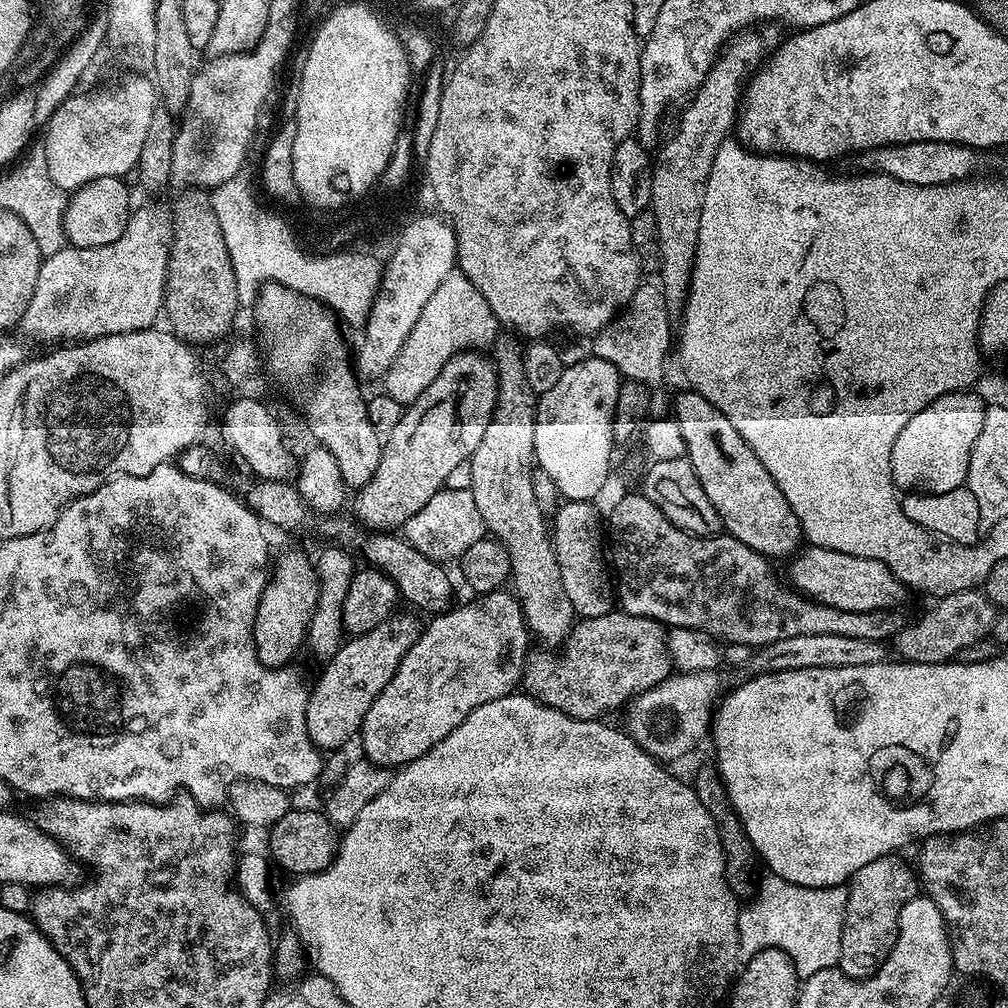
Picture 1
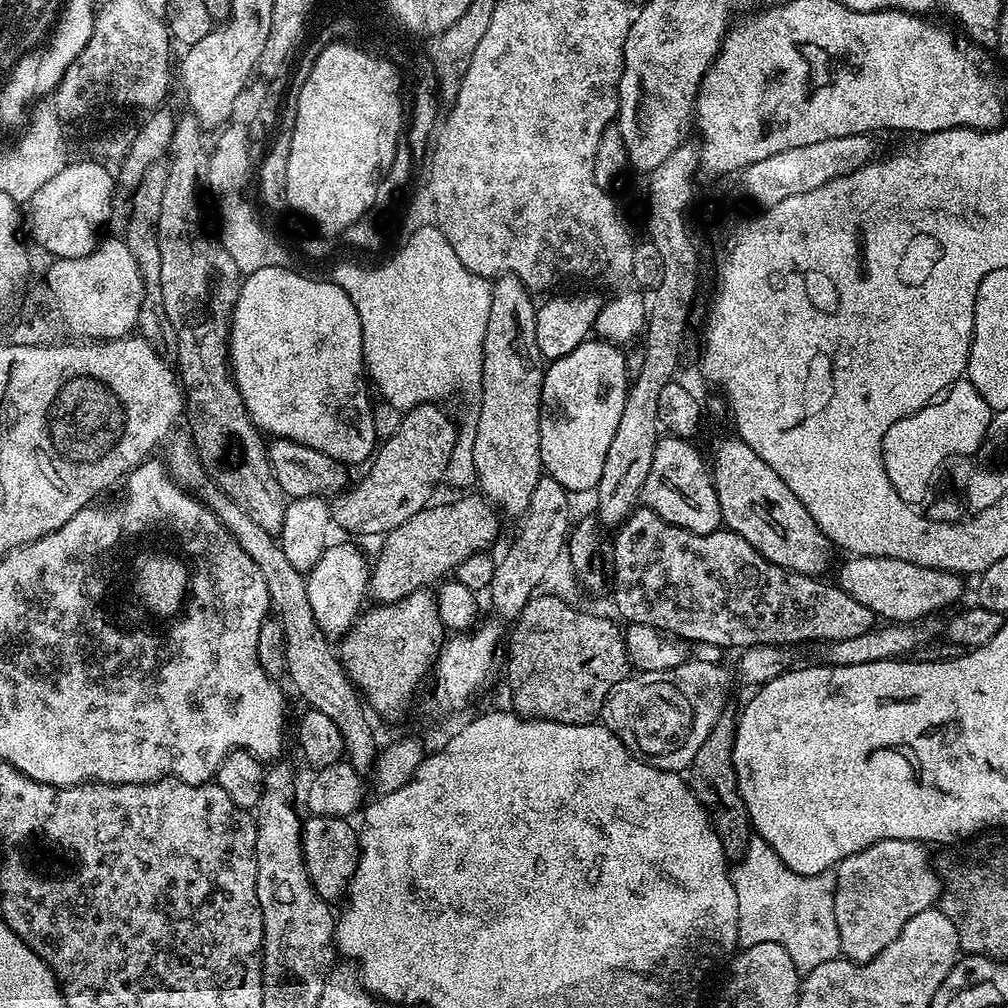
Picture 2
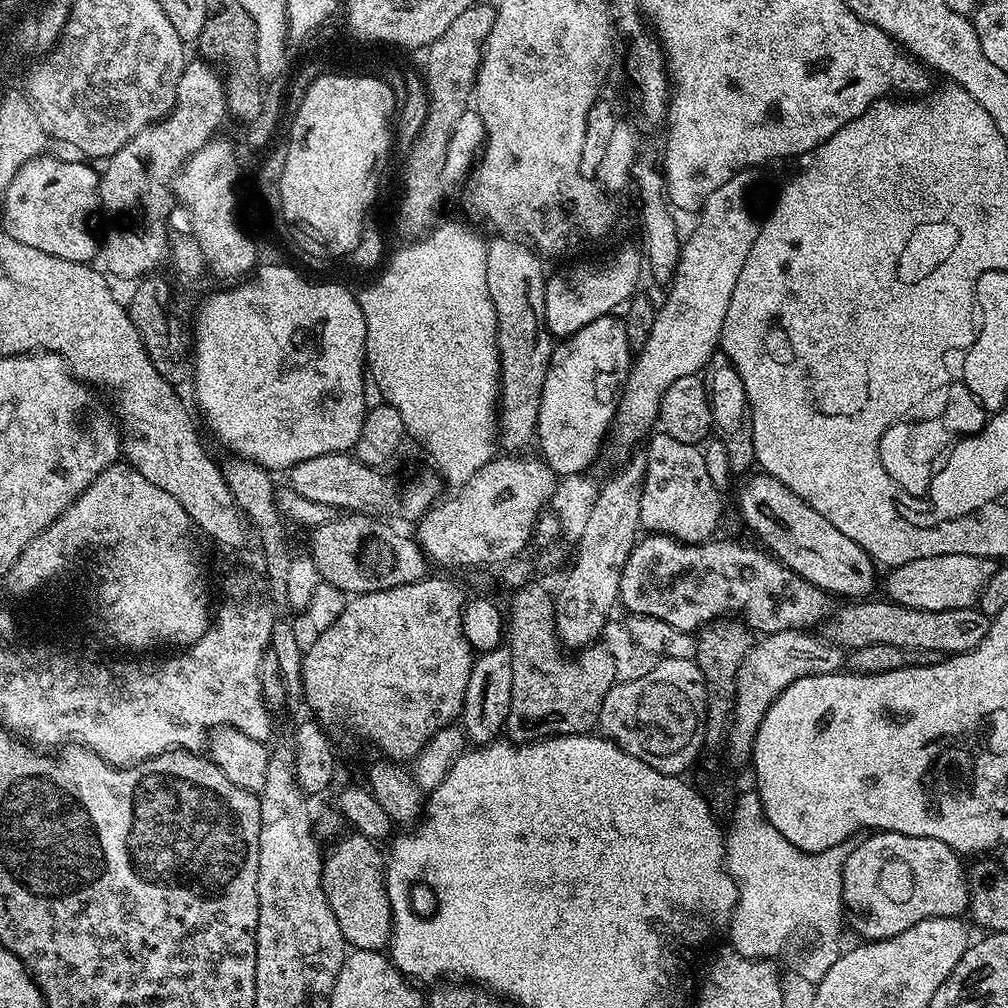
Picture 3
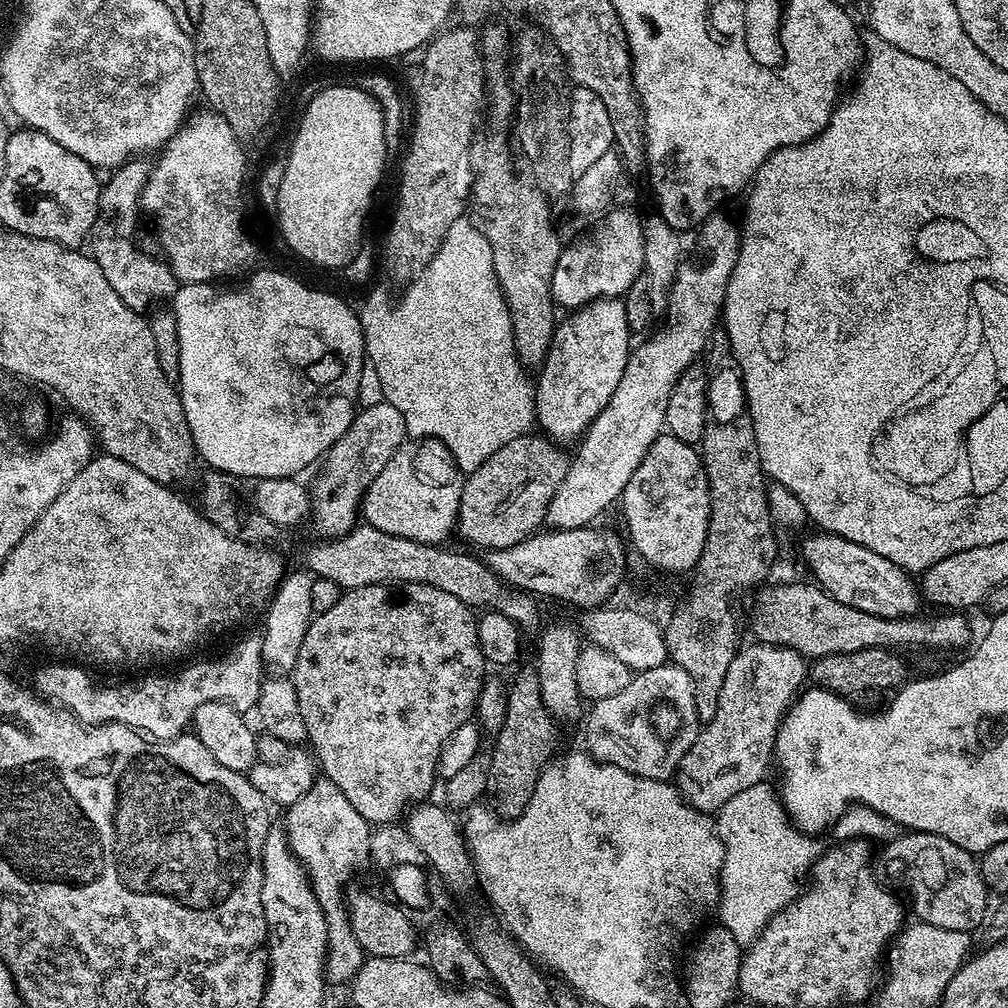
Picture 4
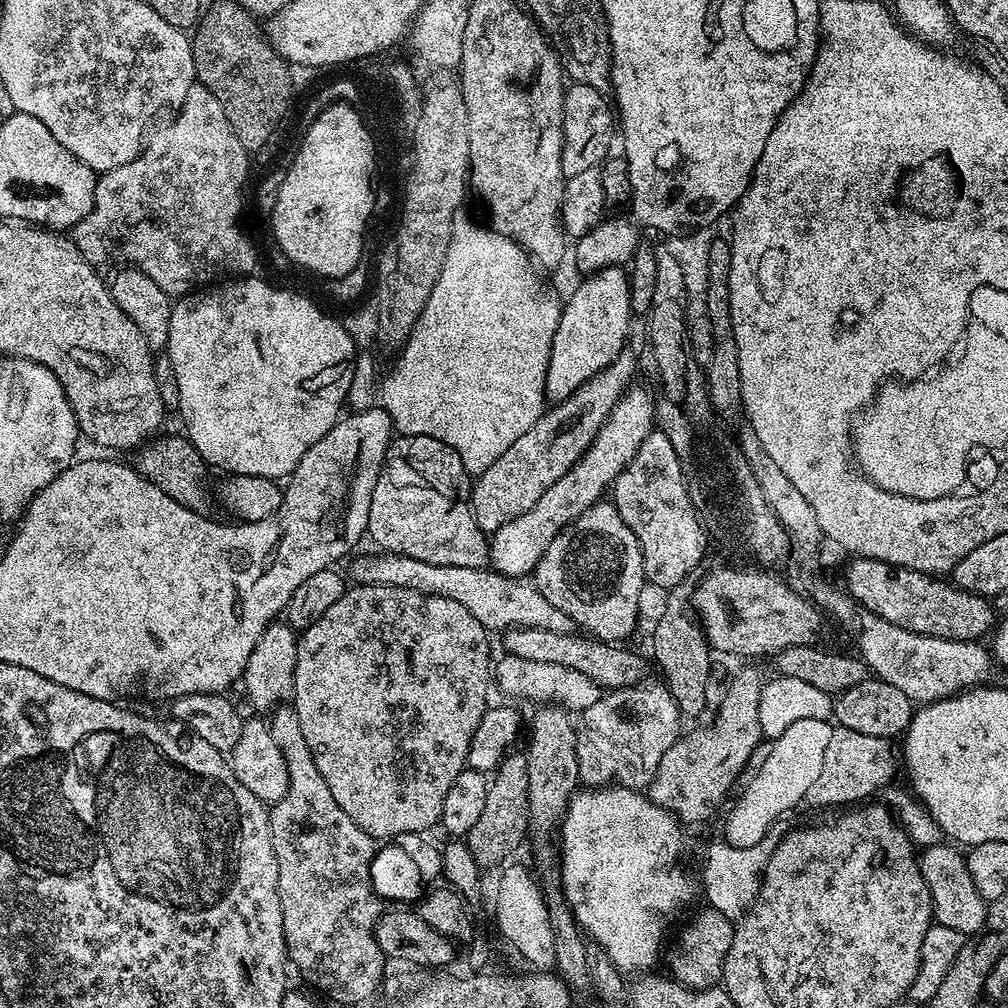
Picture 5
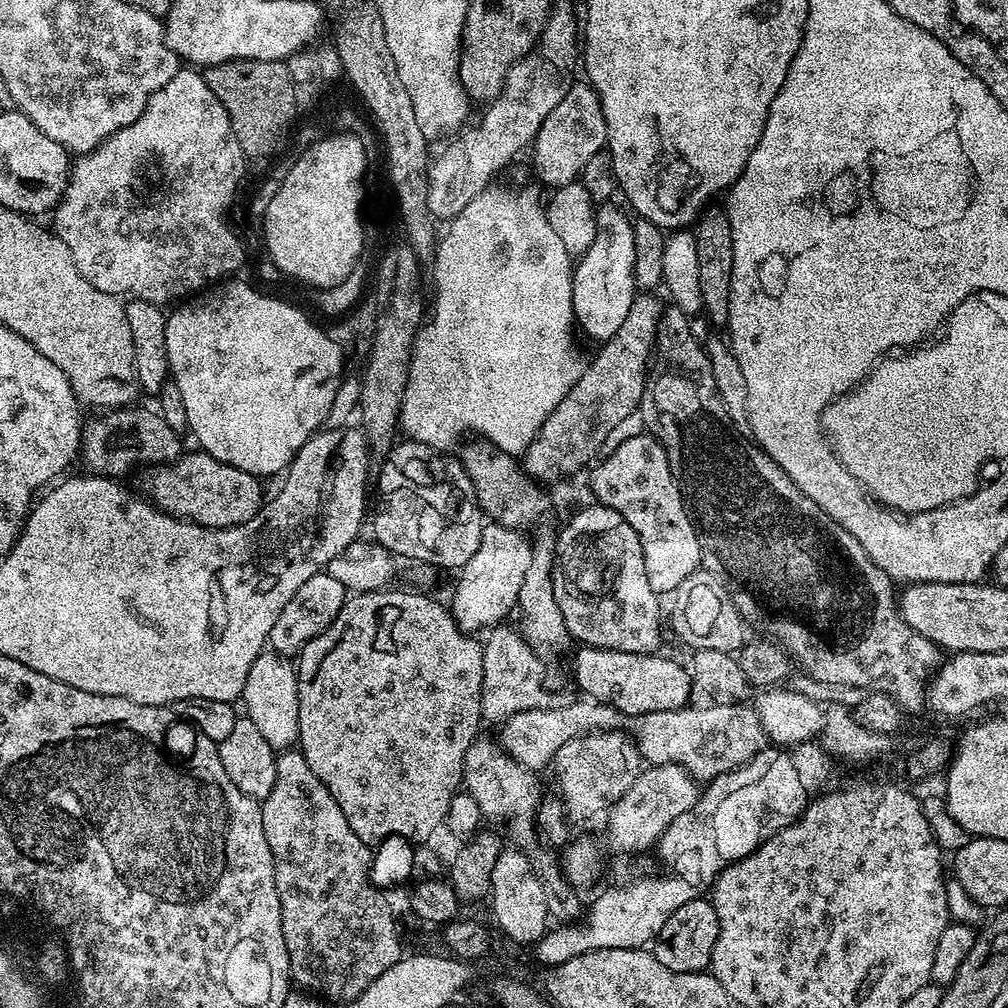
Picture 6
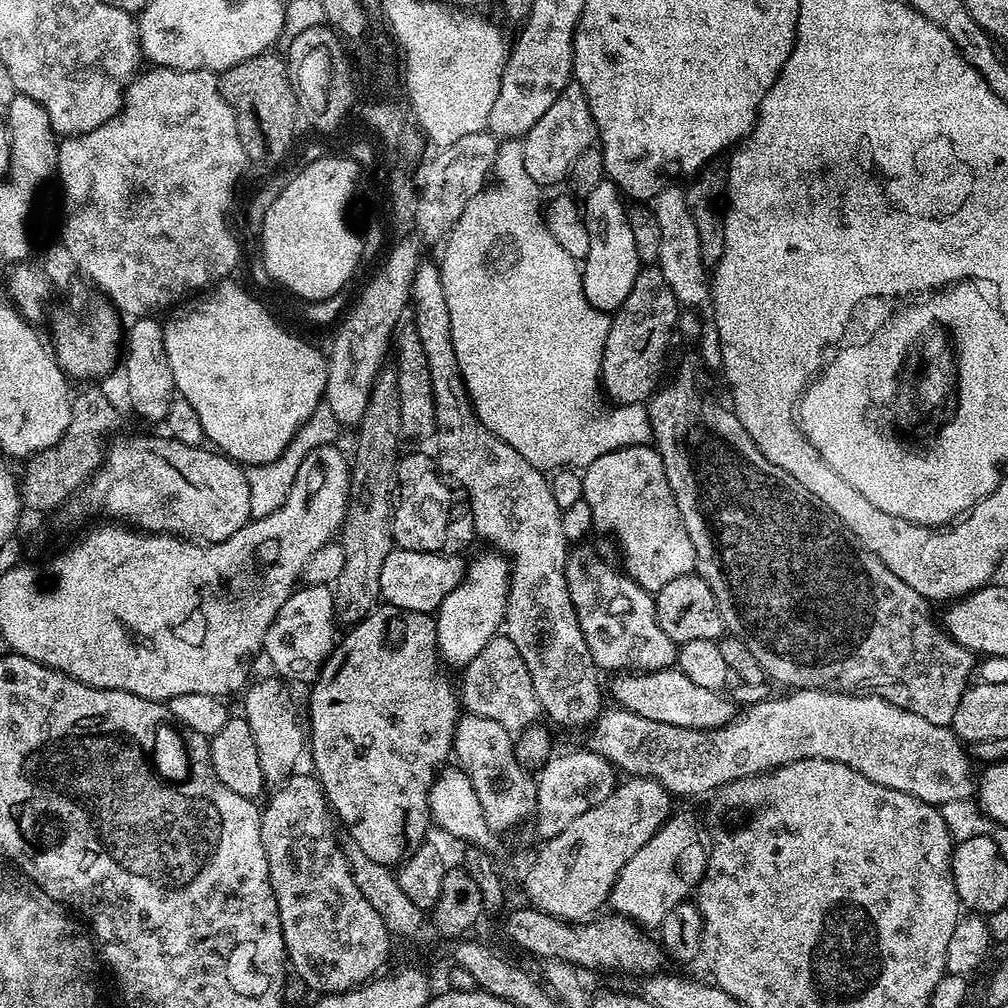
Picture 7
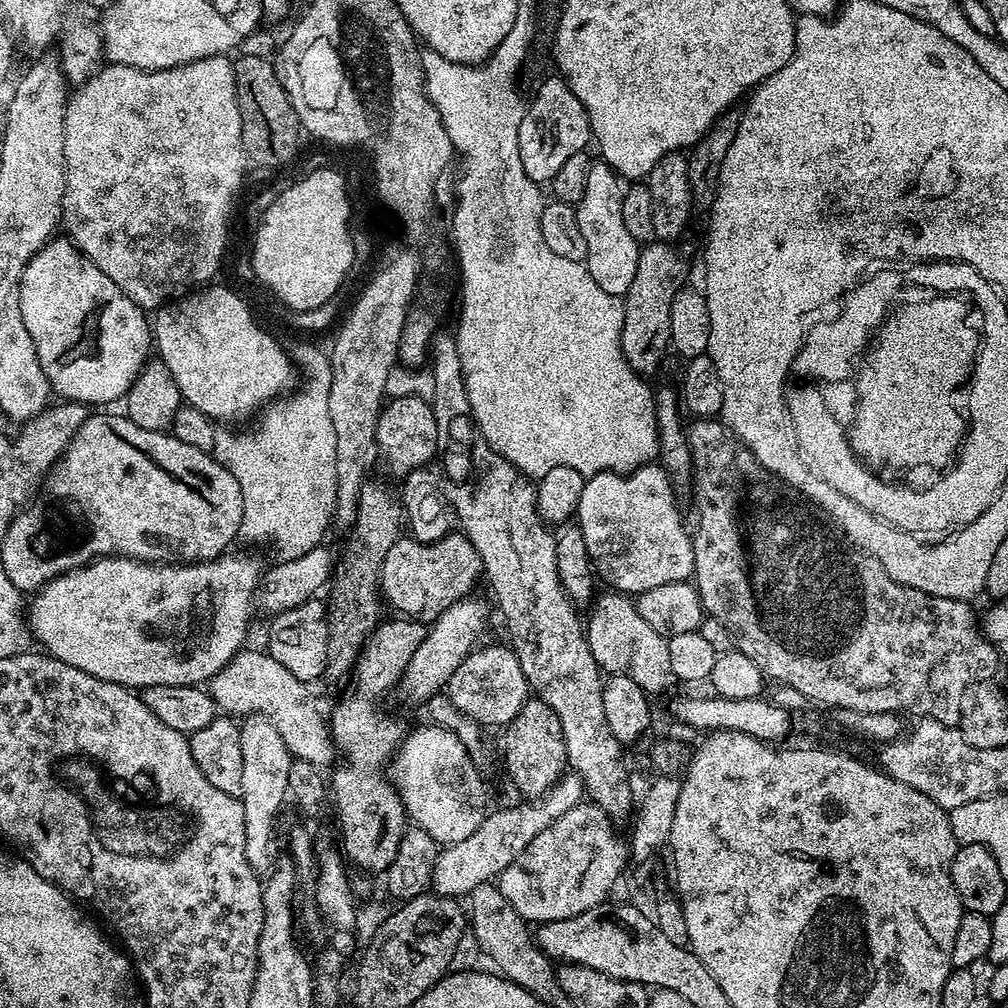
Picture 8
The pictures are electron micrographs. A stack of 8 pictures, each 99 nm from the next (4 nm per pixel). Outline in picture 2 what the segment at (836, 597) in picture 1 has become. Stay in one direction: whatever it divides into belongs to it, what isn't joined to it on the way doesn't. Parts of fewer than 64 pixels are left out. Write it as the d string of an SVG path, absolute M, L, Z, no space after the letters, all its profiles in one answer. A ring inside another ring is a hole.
M852 556L840 568L838 586L856 601L862 602L862 606L870 606L872 613L881 621L910 624L923 621L923 616L928 616L931 612L940 612L943 608L950 607L960 596L960 580L961 577L955 572L929 568L926 564L914 566L914 562L902 562L898 558L885 556Z

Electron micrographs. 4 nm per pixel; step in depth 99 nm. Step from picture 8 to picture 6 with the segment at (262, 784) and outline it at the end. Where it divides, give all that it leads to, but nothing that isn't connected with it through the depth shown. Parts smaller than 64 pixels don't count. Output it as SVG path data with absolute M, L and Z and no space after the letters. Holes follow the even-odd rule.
M271 650L262 651L254 666L250 666L250 674L246 674L242 704L248 707L247 720L258 726L262 738L270 742L272 749L288 750L299 741L298 682L295 663L289 657Z

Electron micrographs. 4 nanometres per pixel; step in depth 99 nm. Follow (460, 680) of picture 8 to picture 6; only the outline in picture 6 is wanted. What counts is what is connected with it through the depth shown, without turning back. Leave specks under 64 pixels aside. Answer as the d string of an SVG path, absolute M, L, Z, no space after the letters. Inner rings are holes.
M497 626L487 633L488 640L483 641L482 654L482 692L480 711L495 722L503 722L509 716L538 710L539 708L561 708L570 702L570 696L564 692L551 692L544 685L545 663L530 650L523 636L515 627Z

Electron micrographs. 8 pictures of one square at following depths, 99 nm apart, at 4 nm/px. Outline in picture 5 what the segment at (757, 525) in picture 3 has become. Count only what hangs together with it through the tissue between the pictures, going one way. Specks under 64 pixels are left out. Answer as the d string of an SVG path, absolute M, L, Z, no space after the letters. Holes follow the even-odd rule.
M865 556L849 561L843 580L847 592L861 608L876 612L894 626L938 638L979 641L997 623L997 613L985 597L957 588L947 579Z

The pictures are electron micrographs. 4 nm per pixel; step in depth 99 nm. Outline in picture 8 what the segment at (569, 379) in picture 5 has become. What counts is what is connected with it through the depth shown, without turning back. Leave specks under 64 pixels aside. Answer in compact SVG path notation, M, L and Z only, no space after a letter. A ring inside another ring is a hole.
M592 162L586 174L586 190L580 203L575 205L578 227L582 229L582 238L586 238L586 267L590 278L594 278L594 282L598 282L606 294L621 298L630 290L630 282L634 282L634 270L638 266L641 250L641 245L630 236L622 222L624 191L621 177L610 165Z

